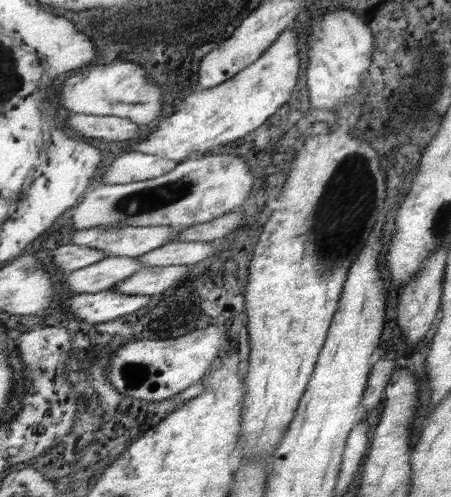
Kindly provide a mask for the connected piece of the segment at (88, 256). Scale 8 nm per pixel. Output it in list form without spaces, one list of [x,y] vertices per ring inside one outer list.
[[[70,243],[50,250],[49,255],[52,256],[52,266],[66,274],[89,267],[104,257],[108,257],[101,250]]]

